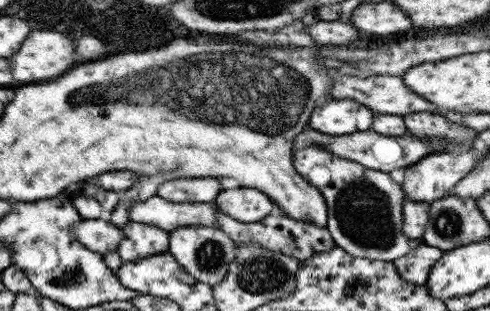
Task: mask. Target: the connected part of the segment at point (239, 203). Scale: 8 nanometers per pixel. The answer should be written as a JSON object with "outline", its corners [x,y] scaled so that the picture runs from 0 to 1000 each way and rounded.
{"outline":[[[488,601],[453,611],[437,656],[488,714],[529,714],[553,688],[559,650],[520,605]]]}

